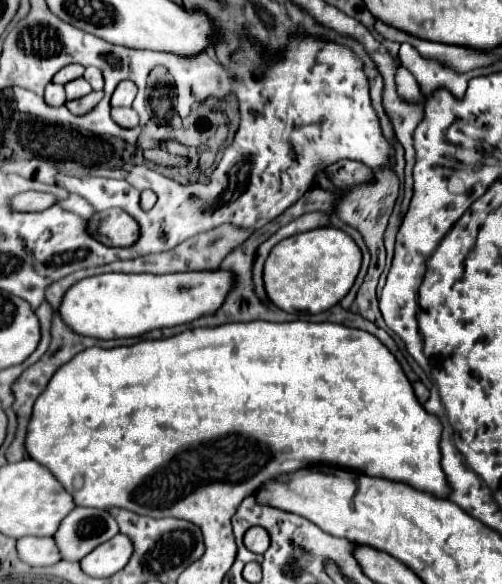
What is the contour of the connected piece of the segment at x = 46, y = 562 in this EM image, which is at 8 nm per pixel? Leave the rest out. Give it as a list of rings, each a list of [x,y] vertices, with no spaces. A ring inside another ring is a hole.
[[[26,536],[16,542],[18,558],[30,566],[50,566],[60,560],[60,552],[54,538],[34,538]]]

